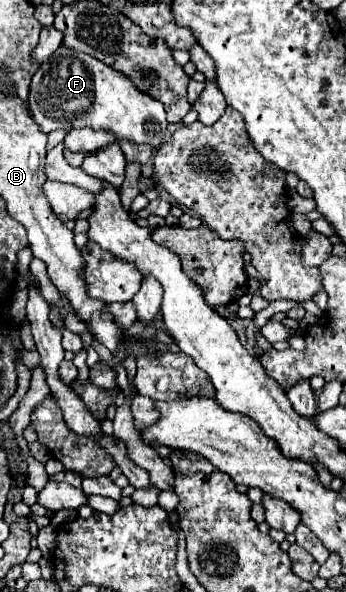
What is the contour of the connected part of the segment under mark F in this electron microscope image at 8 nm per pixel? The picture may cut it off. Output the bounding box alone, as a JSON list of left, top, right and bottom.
[29,45,167,147]

